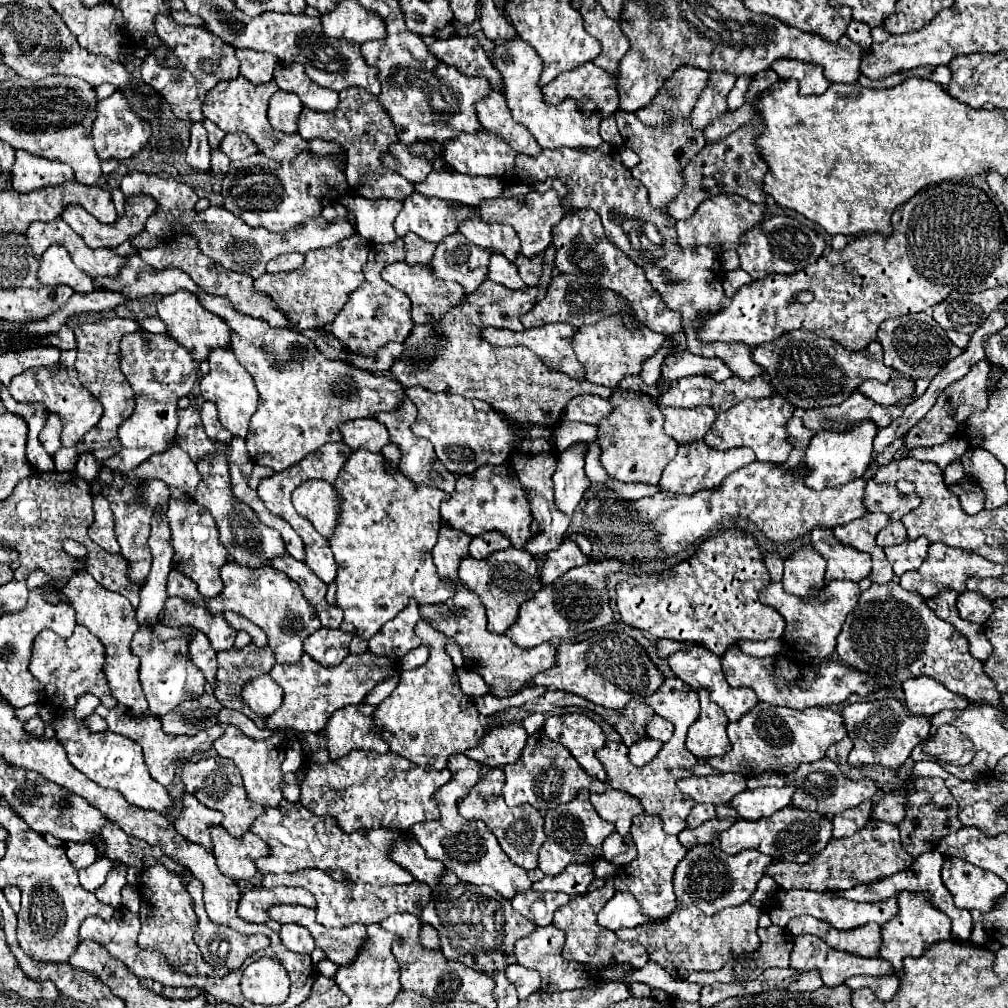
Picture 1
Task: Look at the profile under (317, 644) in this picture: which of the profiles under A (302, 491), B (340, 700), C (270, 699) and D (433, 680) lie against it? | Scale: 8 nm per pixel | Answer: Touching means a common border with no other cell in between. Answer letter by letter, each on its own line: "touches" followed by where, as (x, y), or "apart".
A: apart
B: touches (322, 664)
C: apart
D: apart

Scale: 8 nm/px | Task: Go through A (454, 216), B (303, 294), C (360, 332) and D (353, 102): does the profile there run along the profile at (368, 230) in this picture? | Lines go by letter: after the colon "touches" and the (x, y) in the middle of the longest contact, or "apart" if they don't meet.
A: touches (394, 220)
B: touches (364, 237)
C: touches (384, 243)
D: touches (376, 198)

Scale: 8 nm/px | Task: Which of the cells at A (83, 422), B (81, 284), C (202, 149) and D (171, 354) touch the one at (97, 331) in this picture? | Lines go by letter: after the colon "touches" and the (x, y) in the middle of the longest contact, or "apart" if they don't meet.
A: touches (94, 398)
B: apart
C: apart
D: touches (128, 384)

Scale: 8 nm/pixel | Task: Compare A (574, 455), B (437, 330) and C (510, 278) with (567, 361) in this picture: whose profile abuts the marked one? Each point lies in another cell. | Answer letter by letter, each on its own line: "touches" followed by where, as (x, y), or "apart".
A: apart
B: touches (526, 348)
C: apart

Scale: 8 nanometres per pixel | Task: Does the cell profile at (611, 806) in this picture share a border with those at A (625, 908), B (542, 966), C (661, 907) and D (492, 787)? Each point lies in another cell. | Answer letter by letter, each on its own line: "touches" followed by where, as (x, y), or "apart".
A: apart
B: apart
C: touches (632, 821)
D: apart

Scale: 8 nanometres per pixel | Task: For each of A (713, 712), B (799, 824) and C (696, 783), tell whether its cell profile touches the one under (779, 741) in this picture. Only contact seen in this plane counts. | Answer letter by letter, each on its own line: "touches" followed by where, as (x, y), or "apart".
A: touches (728, 751)
B: apart
C: touches (735, 773)

